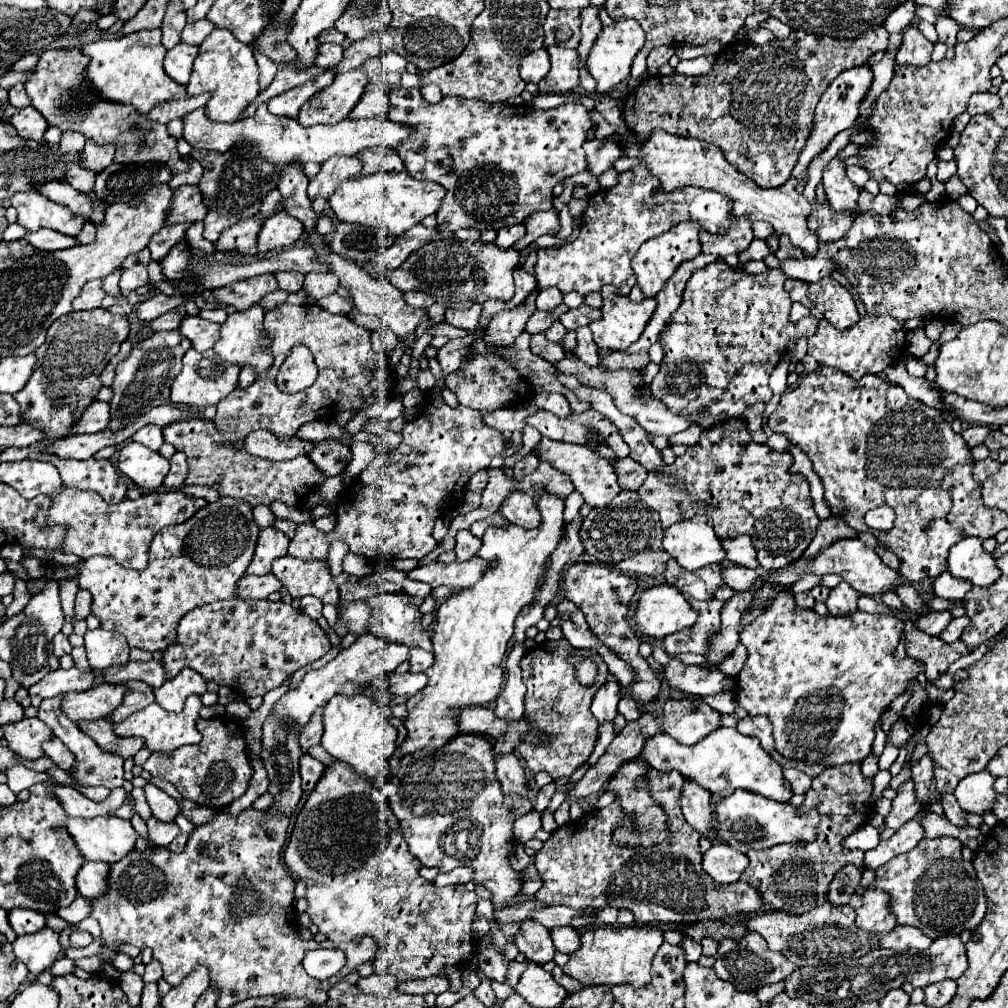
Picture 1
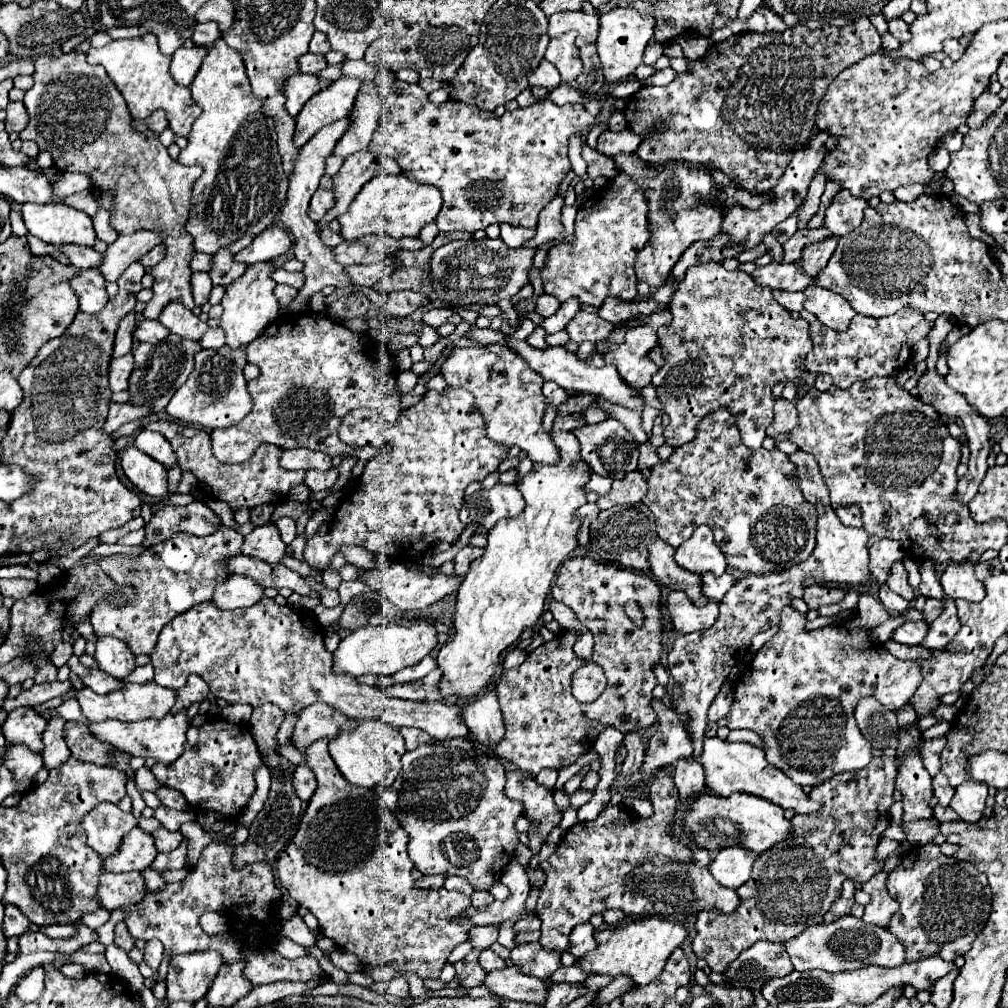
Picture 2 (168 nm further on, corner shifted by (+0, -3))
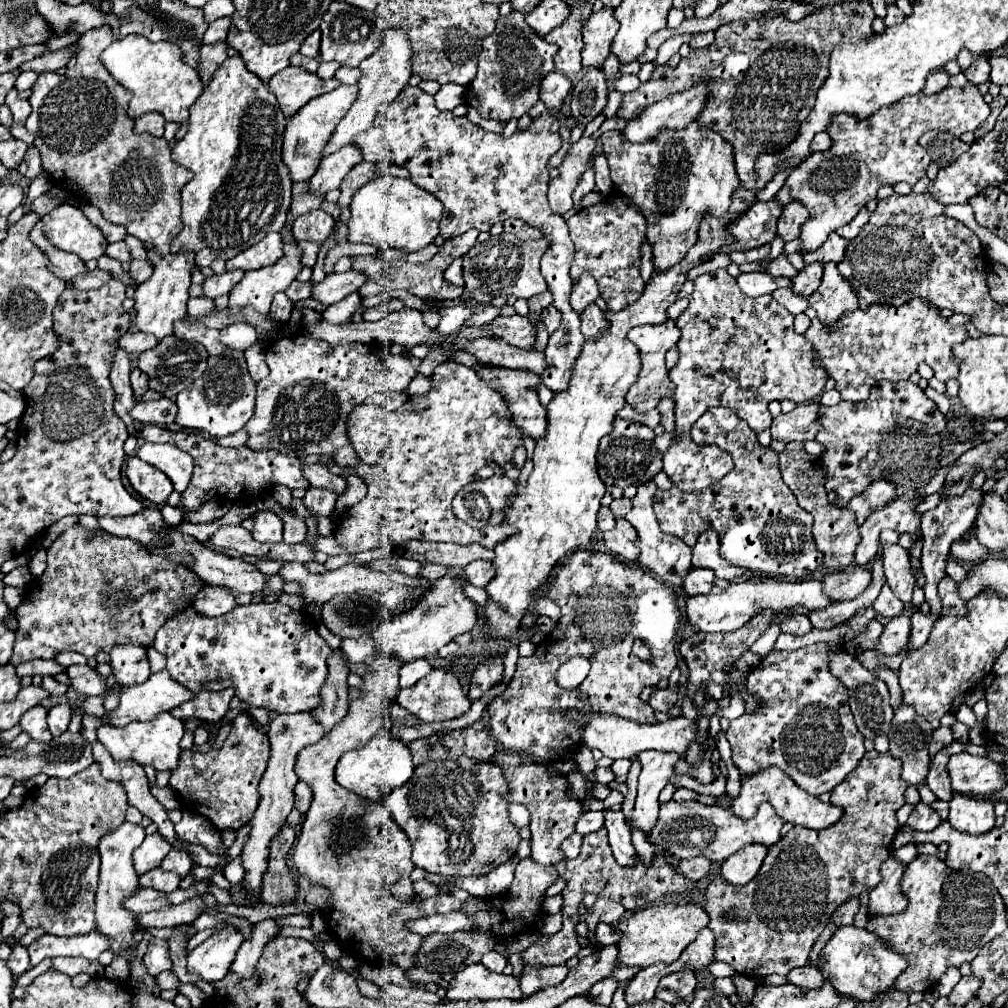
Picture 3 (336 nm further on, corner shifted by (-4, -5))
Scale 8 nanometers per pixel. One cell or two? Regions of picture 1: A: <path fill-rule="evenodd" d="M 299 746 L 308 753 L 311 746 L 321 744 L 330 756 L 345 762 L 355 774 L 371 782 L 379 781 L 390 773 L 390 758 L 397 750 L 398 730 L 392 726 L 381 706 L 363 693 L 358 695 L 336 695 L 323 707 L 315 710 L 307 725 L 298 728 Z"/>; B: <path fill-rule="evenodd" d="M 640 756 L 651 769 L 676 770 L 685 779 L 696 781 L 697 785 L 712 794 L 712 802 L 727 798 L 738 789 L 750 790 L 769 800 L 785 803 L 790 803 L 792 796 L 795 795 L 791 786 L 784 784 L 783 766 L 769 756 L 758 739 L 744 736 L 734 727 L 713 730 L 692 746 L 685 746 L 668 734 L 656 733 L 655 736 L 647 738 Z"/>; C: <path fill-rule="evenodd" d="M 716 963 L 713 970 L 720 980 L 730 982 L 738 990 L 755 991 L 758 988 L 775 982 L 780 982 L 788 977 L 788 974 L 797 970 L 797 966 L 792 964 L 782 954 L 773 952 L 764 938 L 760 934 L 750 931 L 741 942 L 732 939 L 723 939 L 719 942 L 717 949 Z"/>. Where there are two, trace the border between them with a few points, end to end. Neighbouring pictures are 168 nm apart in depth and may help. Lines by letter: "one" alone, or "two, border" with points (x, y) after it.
A: two, border (323, 707), (323, 725), (321, 743)
B: one
C: one

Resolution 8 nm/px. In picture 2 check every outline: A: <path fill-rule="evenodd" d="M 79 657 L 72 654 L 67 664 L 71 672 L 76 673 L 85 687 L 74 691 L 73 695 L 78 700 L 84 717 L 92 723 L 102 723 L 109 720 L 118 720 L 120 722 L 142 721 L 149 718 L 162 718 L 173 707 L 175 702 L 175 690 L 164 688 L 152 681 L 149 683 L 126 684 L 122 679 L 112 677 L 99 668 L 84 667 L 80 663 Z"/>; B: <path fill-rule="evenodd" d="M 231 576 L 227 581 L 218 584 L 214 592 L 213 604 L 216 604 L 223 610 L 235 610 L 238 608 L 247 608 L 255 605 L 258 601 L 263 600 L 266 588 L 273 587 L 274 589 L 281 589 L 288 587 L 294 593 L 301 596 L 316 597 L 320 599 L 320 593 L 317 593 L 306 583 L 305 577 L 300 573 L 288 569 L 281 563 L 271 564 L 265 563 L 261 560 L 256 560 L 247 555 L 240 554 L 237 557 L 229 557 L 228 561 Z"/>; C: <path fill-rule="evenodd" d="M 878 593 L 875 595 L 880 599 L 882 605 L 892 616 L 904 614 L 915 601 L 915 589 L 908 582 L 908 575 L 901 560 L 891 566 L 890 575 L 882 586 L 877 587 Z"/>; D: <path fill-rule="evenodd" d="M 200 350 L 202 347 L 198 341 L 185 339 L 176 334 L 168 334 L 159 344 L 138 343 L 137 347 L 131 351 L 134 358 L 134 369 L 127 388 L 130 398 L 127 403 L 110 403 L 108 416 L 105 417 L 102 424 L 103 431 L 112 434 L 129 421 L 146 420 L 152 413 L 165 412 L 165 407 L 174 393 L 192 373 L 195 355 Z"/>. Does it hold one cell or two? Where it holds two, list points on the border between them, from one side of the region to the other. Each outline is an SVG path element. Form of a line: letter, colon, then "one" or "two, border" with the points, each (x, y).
A: two, border (127, 684), (122, 688), (105, 694), (97, 693), (88, 686), (85, 687)
B: two, border (231, 574), (251, 576), (266, 587)
C: two, border (885, 585), (898, 594), (910, 602)
D: two, border (127, 403), (144, 405), (148, 409), (149, 414)

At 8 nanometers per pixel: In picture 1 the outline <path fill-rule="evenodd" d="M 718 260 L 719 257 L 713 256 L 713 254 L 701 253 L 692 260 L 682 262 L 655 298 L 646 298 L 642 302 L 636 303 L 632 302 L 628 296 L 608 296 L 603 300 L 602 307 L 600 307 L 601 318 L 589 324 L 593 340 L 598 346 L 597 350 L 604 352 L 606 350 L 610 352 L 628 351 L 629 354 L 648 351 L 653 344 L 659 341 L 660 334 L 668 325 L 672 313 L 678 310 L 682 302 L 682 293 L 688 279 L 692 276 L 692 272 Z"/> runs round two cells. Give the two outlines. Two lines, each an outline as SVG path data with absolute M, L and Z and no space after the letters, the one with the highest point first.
M701 253L692 260L682 262L676 268L675 274L672 274L672 277L664 284L663 289L655 296L657 307L654 315L652 319L649 319L640 338L628 348L629 354L648 351L653 344L659 341L660 334L668 325L672 313L678 310L682 302L682 293L688 279L692 276L692 272L718 260L719 257L713 256L713 254Z
M608 296L600 307L601 318L589 324L597 350L628 351L644 332L656 307L655 298L636 303L628 296Z

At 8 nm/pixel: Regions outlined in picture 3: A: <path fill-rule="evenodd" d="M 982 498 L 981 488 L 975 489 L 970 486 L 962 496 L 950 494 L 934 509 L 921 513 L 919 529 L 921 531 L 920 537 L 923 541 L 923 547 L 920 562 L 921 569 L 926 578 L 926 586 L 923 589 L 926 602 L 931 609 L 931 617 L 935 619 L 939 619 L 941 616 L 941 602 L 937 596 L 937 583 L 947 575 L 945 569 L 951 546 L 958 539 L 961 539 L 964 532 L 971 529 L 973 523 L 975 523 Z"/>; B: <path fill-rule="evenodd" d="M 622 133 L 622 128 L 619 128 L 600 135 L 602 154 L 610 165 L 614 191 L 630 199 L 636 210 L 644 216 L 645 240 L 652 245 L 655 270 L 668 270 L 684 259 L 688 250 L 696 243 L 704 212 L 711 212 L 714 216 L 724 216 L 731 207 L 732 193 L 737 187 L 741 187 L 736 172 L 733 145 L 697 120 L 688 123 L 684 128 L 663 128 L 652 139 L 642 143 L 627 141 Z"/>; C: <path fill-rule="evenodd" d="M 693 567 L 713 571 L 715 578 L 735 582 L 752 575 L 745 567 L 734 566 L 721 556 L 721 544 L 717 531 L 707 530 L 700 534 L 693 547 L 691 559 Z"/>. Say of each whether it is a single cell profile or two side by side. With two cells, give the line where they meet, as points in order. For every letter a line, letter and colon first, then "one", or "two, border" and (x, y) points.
A: one
B: one
C: one

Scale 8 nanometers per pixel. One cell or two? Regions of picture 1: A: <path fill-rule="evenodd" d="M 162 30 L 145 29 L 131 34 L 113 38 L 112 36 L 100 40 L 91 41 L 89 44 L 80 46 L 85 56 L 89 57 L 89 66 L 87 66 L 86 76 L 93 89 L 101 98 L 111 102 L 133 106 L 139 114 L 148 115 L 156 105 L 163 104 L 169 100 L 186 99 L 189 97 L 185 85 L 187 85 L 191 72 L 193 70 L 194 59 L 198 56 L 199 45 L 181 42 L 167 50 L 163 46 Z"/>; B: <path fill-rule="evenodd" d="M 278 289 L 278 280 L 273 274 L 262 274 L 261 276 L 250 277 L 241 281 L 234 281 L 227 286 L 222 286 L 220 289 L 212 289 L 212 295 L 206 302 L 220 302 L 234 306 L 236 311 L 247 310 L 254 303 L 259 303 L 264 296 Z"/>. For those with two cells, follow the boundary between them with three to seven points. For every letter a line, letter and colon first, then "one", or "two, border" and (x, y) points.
A: two, border (167, 50), (162, 60), (163, 69), (175, 81), (184, 85)
B: one

